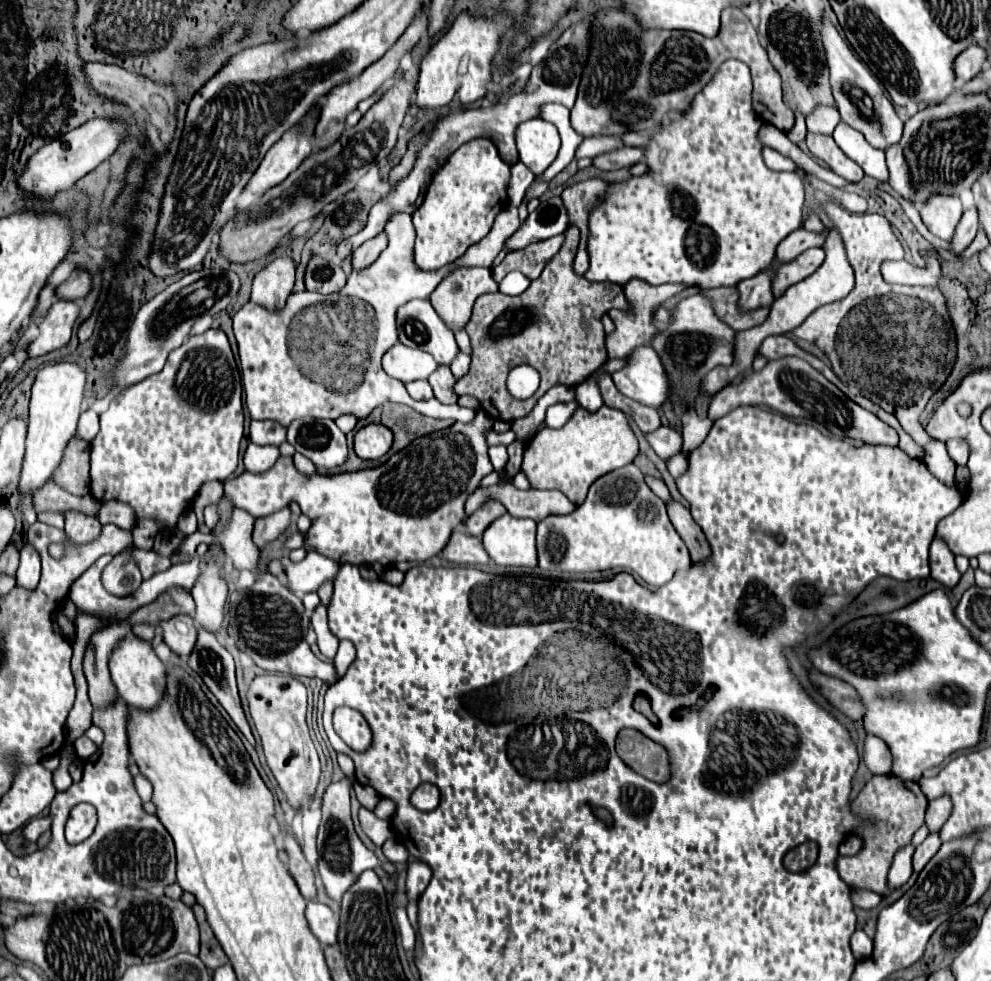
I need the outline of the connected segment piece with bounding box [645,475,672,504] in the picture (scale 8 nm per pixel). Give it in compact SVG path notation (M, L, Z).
M646 475L645 482L651 488L651 490L663 500L665 504L672 499L667 486L662 480Z

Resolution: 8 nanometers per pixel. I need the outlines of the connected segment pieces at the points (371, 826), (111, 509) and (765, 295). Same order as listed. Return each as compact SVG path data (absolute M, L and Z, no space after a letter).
M361 808L361 810L359 810L359 822L361 822L363 832L371 838L371 842L373 842L375 846L383 846L383 842L393 836L393 830L391 830L389 820L377 818L377 816L375 816L371 810L367 810L367 808Z
M119 500L103 502L99 508L99 522L111 522L119 526L121 530L133 530L135 528L135 514L131 512L129 504L123 504Z
M767 270L767 272L761 272L737 286L739 288L739 302L737 304L743 312L771 306L771 302L773 302L771 276L773 276L773 270Z

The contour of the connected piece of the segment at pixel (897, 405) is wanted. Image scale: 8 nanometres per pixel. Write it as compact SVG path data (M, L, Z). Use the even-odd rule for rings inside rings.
M827 200L825 210L843 236L849 262L855 270L855 290L851 290L851 294L847 294L843 300L817 308L799 328L793 330L793 334L797 338L817 344L829 356L835 372L839 364L843 372L849 372L849 376L857 382L865 398L879 404L885 412L891 412L899 420L903 430L909 436L913 436L917 444L925 446L931 440L931 436L927 436L925 428L919 424L919 414L925 408L927 400L933 396L933 392L941 388L941 384L949 376L955 362L955 332L951 328L951 320L947 318L943 294L935 288L893 286L883 282L883 278L879 276L879 264L883 260L903 258L903 246L893 234L887 218L879 214L869 214L869 212L853 214L843 210L839 204L831 200Z

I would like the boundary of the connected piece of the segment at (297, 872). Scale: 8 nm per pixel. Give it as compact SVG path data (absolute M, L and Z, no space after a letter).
M283 830L283 848L289 856L289 874L293 876L299 892L303 894L305 900L313 900L315 898L315 880L313 880L313 872L299 848L299 844L295 842L295 838Z

